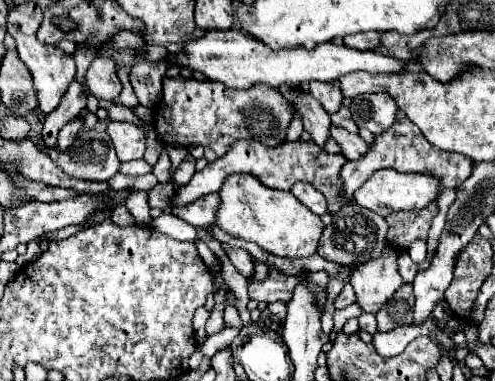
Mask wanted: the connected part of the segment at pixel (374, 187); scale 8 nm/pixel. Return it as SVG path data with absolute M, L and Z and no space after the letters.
M380 169L376 171L356 193L354 201L382 217L394 213L394 211L408 211L408 209L422 209L430 201L434 201L440 193L440 181L438 177L426 175L426 173L400 173L394 169Z

